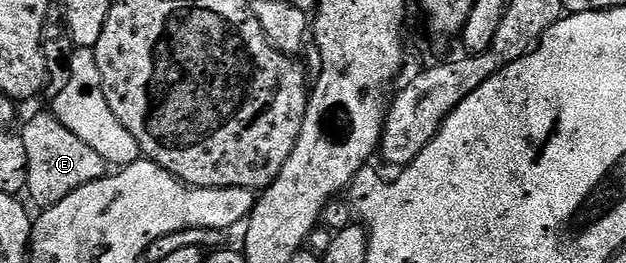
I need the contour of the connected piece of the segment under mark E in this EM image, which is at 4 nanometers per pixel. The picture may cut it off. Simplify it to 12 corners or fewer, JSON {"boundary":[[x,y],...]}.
{"boundary":[[50,111],[20,134],[40,209],[107,176],[108,164]]}

